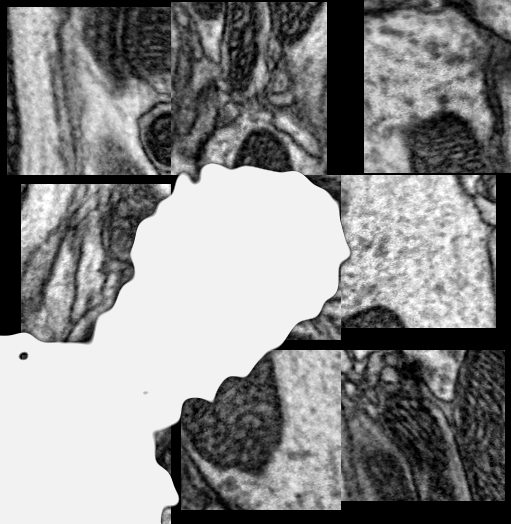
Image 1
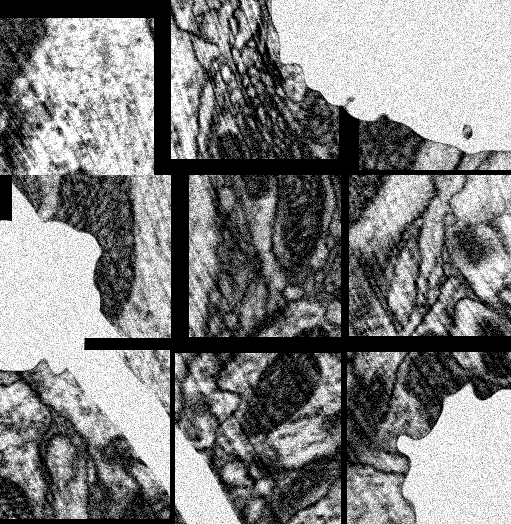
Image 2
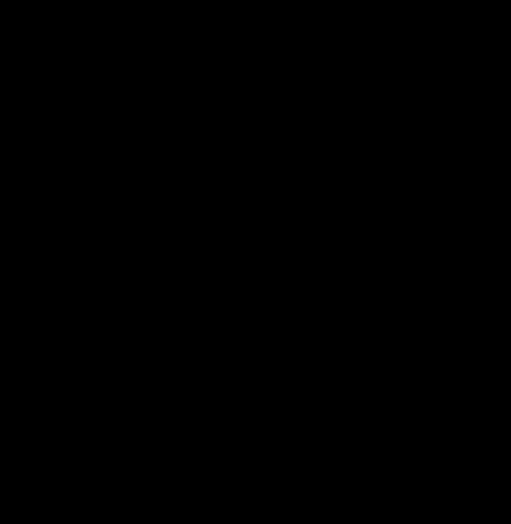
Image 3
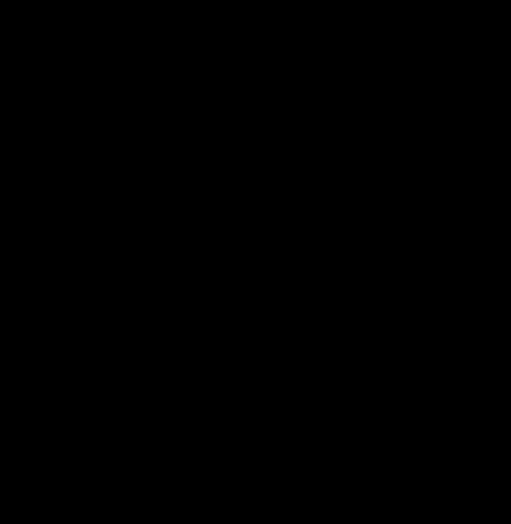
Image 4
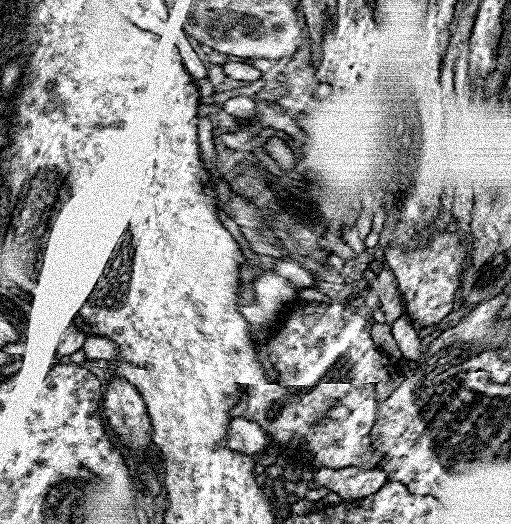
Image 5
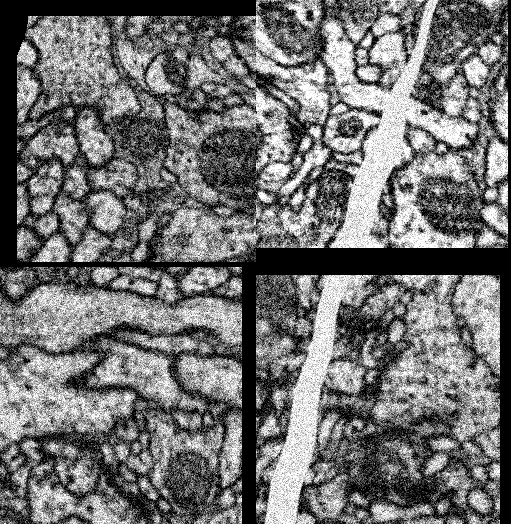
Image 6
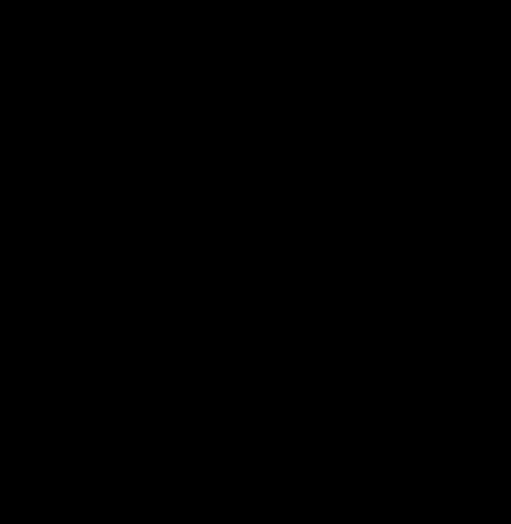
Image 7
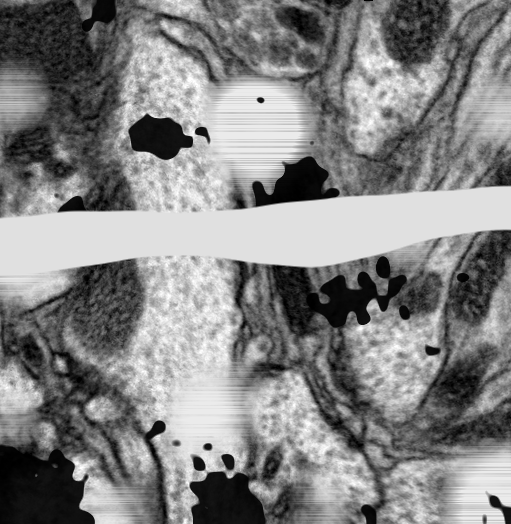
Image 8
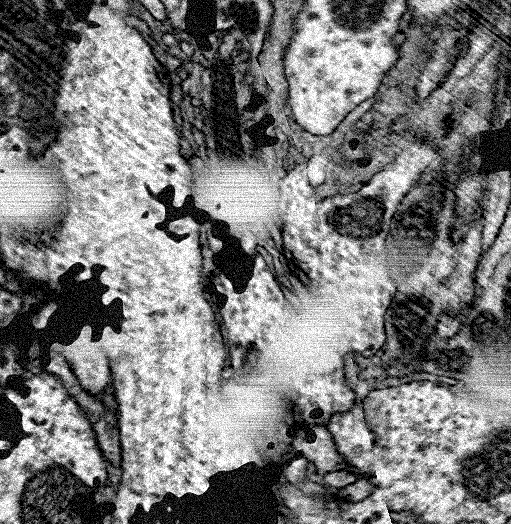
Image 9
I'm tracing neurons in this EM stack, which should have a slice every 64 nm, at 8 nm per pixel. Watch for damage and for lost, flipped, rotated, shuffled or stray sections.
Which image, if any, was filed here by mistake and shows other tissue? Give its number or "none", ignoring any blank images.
6

